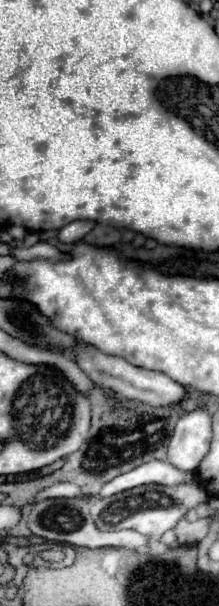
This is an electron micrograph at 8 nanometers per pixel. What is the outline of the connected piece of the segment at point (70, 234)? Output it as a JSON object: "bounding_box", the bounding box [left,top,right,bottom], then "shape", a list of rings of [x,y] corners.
{"bounding_box":[58,221,96,245],"shape":[[[72,221],[60,229],[58,239],[66,245],[72,245],[72,243],[80,241],[94,225],[96,225],[96,221]]]}

